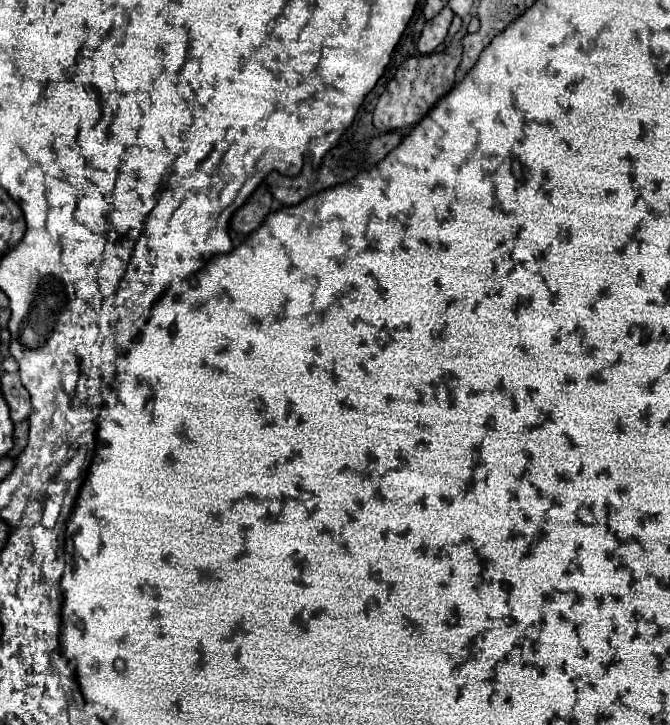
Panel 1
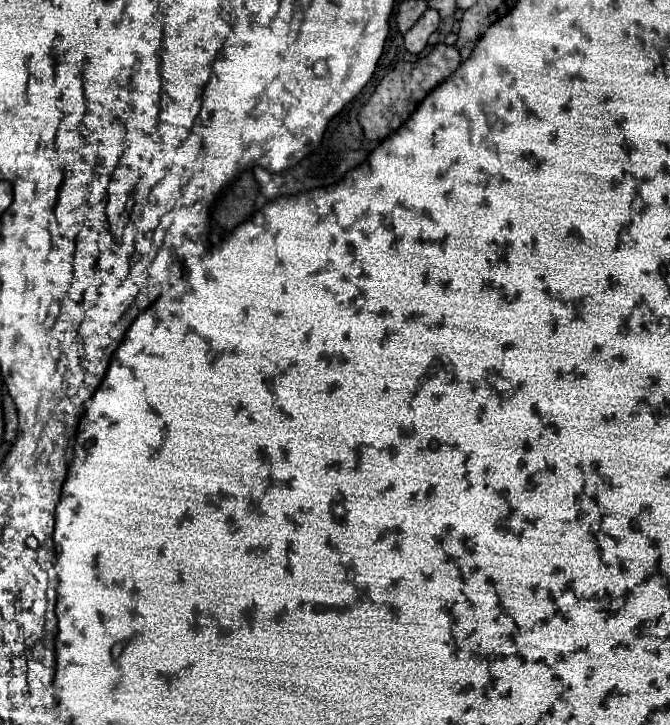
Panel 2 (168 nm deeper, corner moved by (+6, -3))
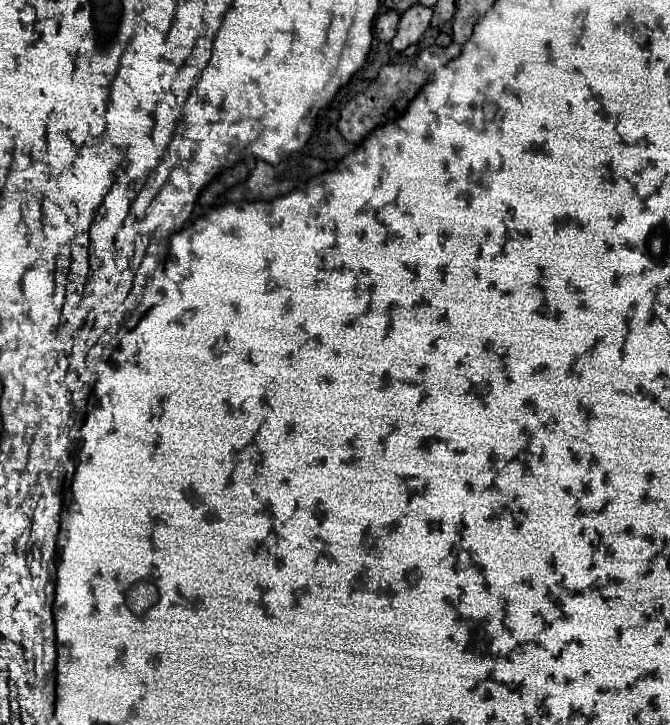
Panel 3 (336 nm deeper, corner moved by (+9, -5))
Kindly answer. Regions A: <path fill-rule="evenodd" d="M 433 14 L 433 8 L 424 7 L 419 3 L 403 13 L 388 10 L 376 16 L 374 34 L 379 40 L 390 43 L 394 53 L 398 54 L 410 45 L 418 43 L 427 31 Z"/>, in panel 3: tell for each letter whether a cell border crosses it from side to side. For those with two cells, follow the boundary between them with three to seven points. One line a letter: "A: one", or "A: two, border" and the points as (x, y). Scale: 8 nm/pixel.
A: two, border (402, 13), (399, 16), (396, 32), (390, 42)

